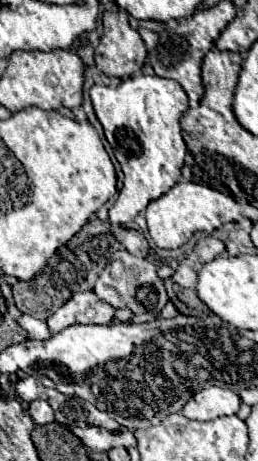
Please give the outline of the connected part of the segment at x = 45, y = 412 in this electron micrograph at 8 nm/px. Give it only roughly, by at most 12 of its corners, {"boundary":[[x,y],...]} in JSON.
{"boundary":[[43,399],[29,405],[35,425],[53,421],[53,409]]}

